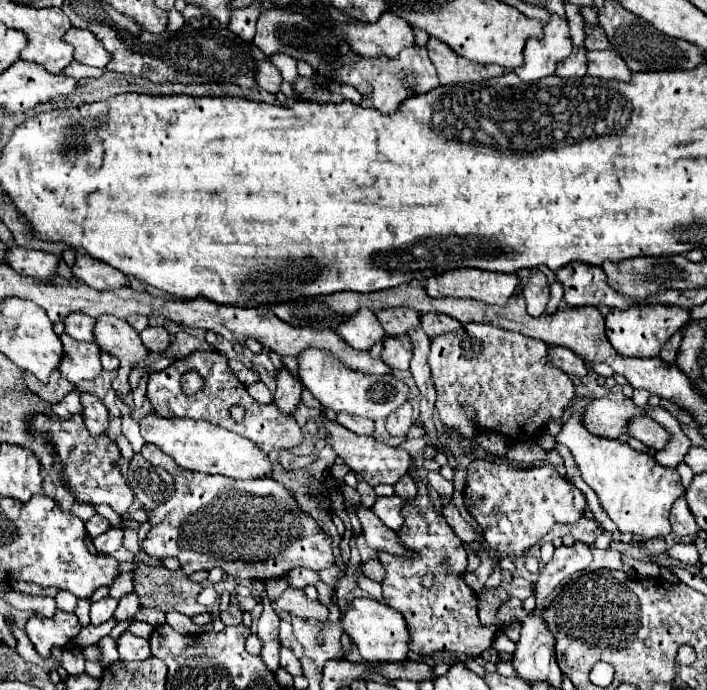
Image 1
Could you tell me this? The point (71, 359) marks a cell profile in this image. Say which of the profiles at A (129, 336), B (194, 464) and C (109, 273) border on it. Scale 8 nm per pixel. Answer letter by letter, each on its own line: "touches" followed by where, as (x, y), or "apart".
A: touches (98, 346)
B: apart
C: apart

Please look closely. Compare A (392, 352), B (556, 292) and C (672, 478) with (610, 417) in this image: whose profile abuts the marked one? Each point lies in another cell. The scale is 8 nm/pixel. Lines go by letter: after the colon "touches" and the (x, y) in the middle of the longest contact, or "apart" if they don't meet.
A: apart
B: apart
C: touches (592, 432)

